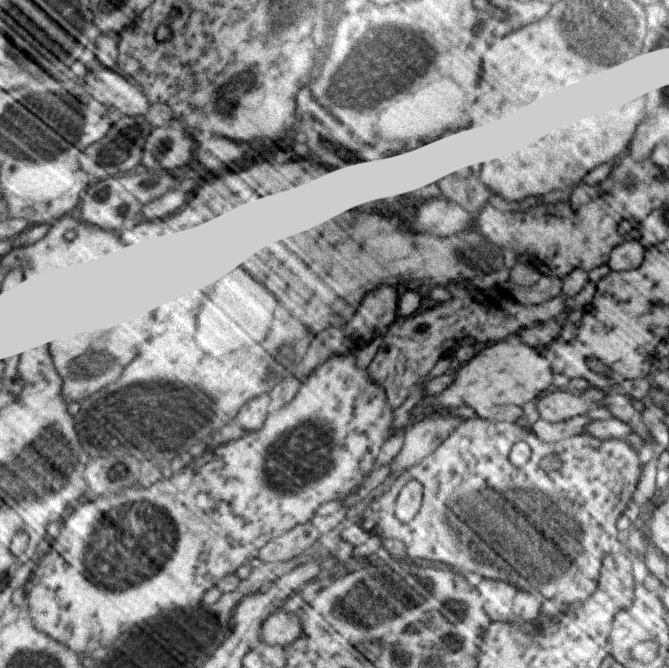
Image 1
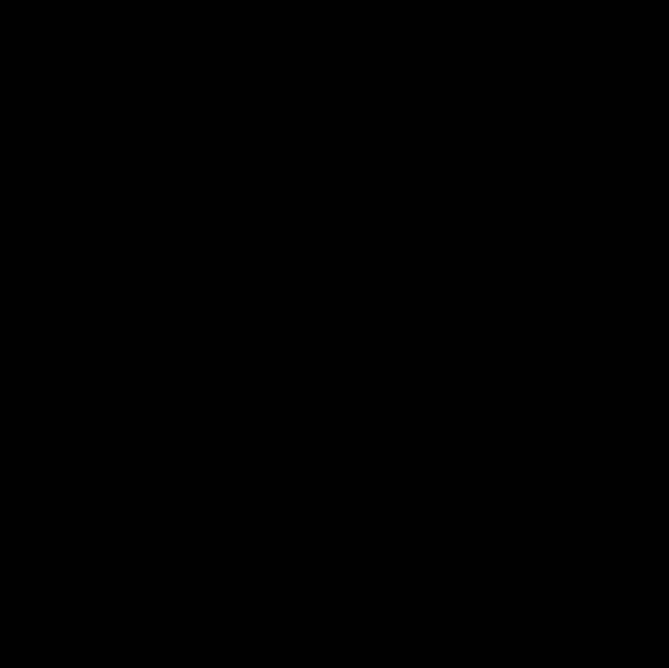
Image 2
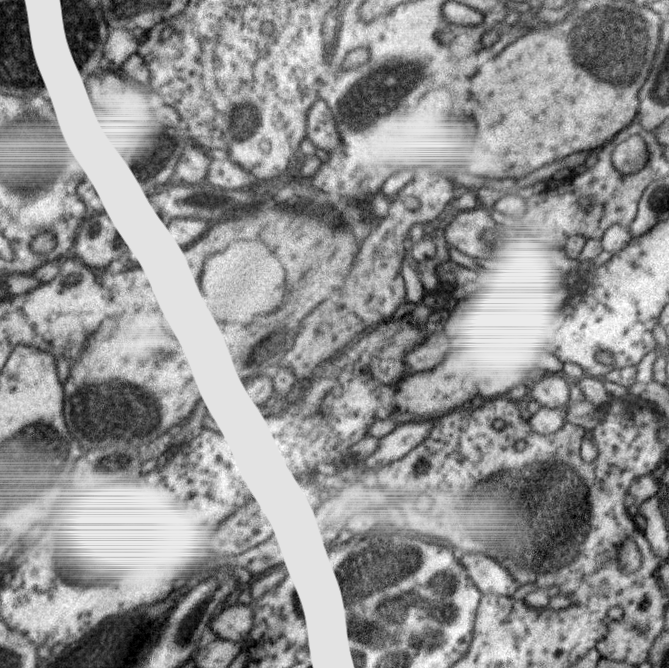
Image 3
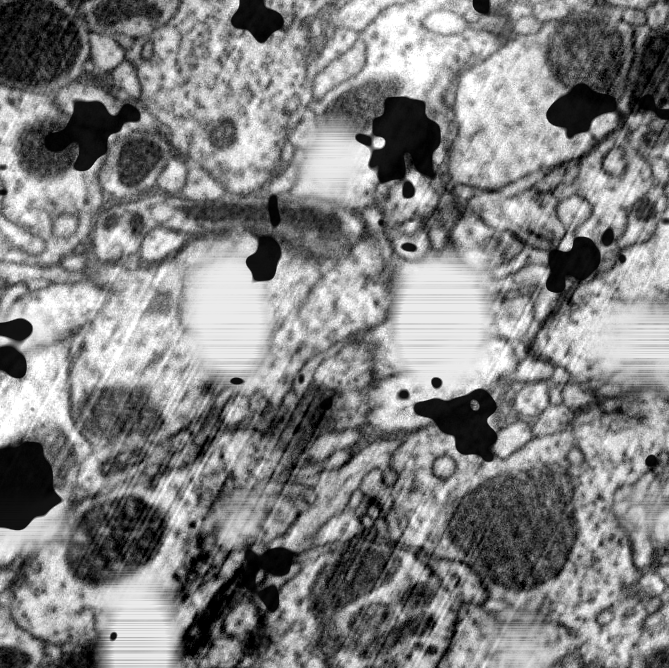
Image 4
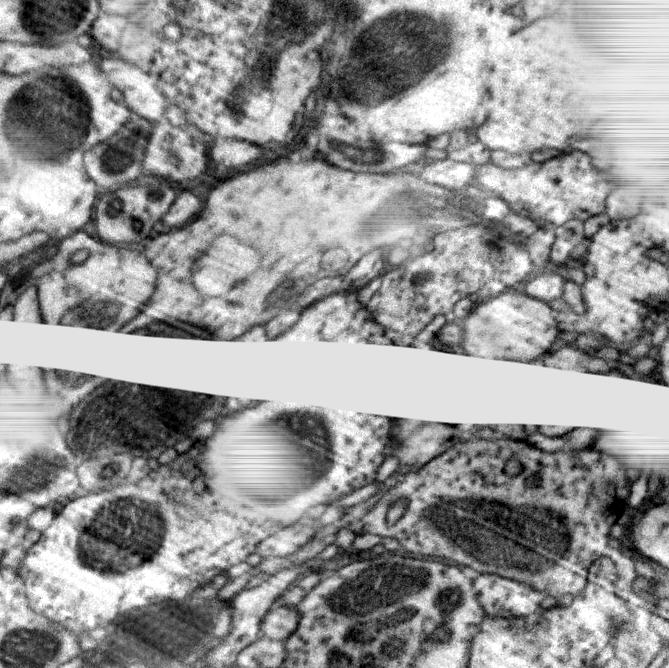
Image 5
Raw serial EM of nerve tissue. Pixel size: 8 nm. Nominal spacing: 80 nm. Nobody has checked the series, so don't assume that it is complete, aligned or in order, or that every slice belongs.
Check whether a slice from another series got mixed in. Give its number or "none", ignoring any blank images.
none

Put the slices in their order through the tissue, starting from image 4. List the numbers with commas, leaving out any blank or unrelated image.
4, 3, 1, 5

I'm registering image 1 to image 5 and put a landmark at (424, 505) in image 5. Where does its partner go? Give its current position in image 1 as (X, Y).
(435, 498)

